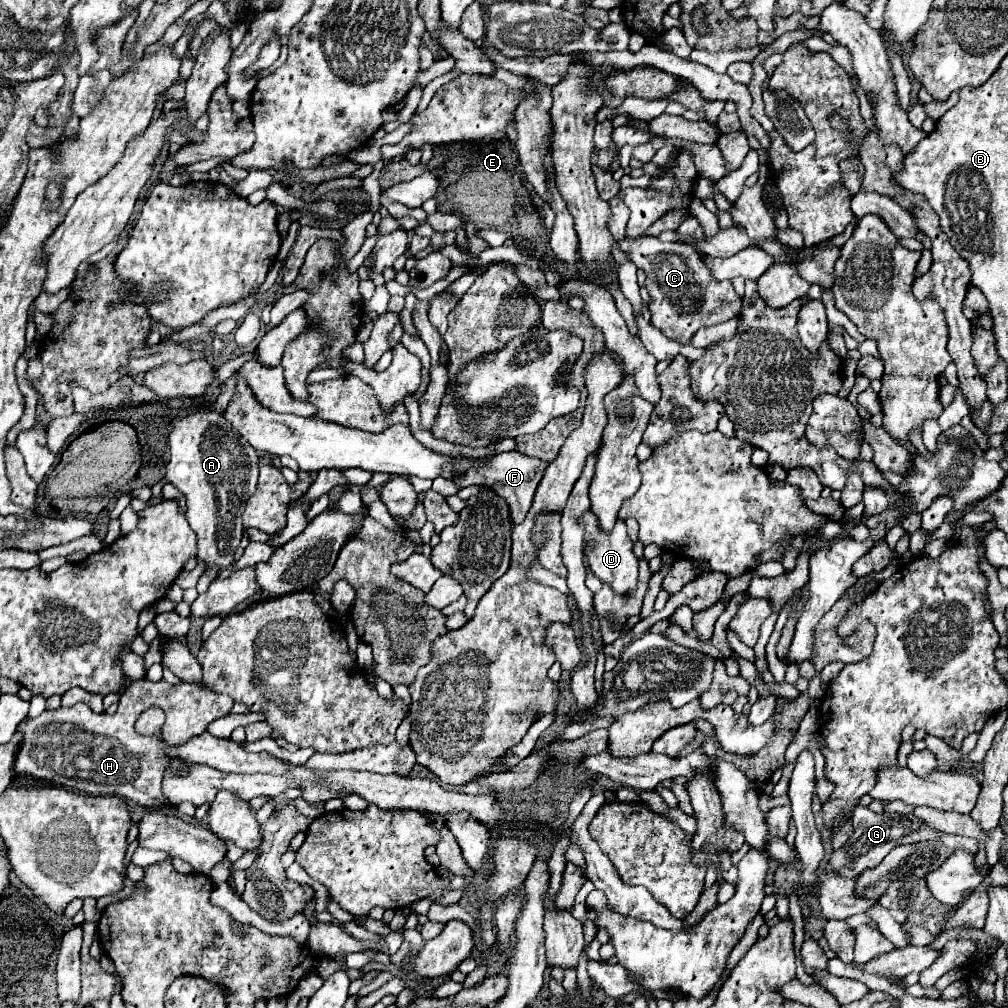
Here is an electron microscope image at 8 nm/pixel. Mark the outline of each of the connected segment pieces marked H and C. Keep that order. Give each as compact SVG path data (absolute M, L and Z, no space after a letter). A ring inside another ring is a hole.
M165 680L131 682L119 700L119 708L113 716L101 712L95 714L87 704L79 702L71 708L45 710L41 716L27 718L19 724L23 732L23 744L15 756L15 772L27 774L37 780L55 782L67 788L77 788L89 794L115 794L131 798L147 808L161 808L167 800L161 794L161 780L169 764L169 756L161 750L159 742L151 736L139 736L133 728L137 716L149 706L159 706L165 712L163 738L167 744L183 744L193 734L205 732L205 726L229 714L233 700L227 694L215 694L201 684L173 686Z
M643 236L637 240L625 238L623 242L627 242L623 246L625 254L628 254L639 270L647 274L647 290L653 298L649 310L651 324L659 328L667 338L689 344L699 328L739 316L741 298L735 294L733 284L727 280L713 280L695 248L681 242L661 242L651 236Z

